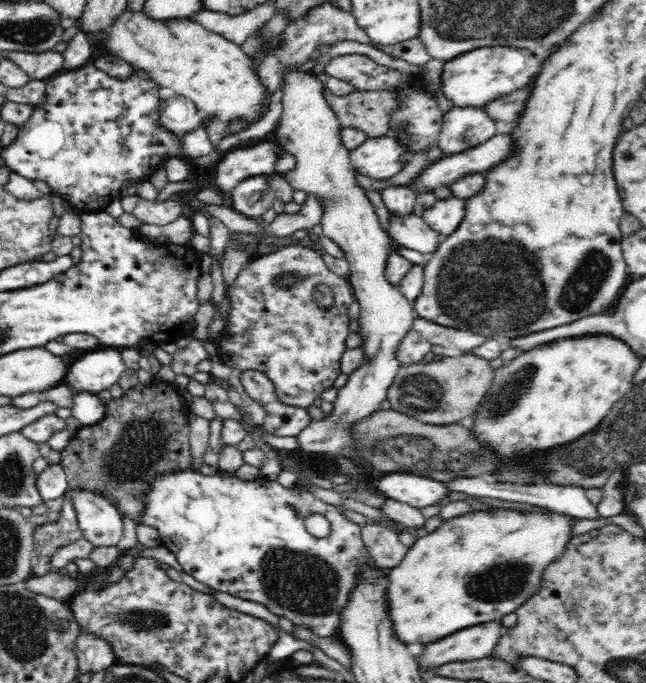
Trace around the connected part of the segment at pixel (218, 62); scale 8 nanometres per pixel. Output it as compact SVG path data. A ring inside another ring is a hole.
M124 11L122 18L116 20L112 30L108 32L105 38L105 48L107 54L118 55L126 62L129 62L136 69L146 71L150 79L161 87L172 89L178 96L188 98L200 112L203 120L203 128L208 134L208 139L212 142L214 148L226 137L232 133L231 126L240 121L246 128L260 121L270 104L272 92L264 87L260 81L258 73L258 64L255 64L252 58L246 55L240 45L224 38L221 34L208 30L196 20L176 19L166 22L154 22L146 18L142 12L130 14L130 11Z

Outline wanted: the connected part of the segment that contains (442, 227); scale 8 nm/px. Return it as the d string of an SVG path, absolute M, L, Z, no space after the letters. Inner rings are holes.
M452 197L436 202L432 208L424 212L422 218L432 230L445 237L452 234L460 226L465 216L465 200Z

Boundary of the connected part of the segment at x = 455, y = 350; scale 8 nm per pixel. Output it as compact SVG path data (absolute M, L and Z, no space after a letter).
M416 317L413 329L419 332L431 345L444 347L448 354L466 354L480 347L488 339L481 334L440 326L434 322Z

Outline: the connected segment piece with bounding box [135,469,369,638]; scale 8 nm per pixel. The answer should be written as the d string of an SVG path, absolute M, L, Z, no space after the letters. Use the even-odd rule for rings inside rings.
M170 470L162 472L154 478L154 482L148 486L148 492L142 496L142 512L138 516L136 524L146 524L155 528L158 532L158 540L161 546L168 549L170 553L176 556L176 561L182 569L192 575L194 579L202 584L206 584L214 591L226 593L232 596L242 598L242 600L252 600L252 602L260 602L264 604L272 614L277 617L286 617L291 620L294 625L304 625L311 628L316 634L322 638L334 638L337 635L340 616L348 602L349 593L355 584L355 577L359 572L359 565L369 558L367 546L361 537L362 531L358 524L347 520L337 506L326 504L310 492L306 492L301 486L294 488L286 488L278 481L269 481L263 476L253 481L244 481L233 474L217 472L212 475L204 475L196 470ZM311 514L323 514L330 521L332 532L326 538L316 538L306 531L304 526L304 518L308 518Z

